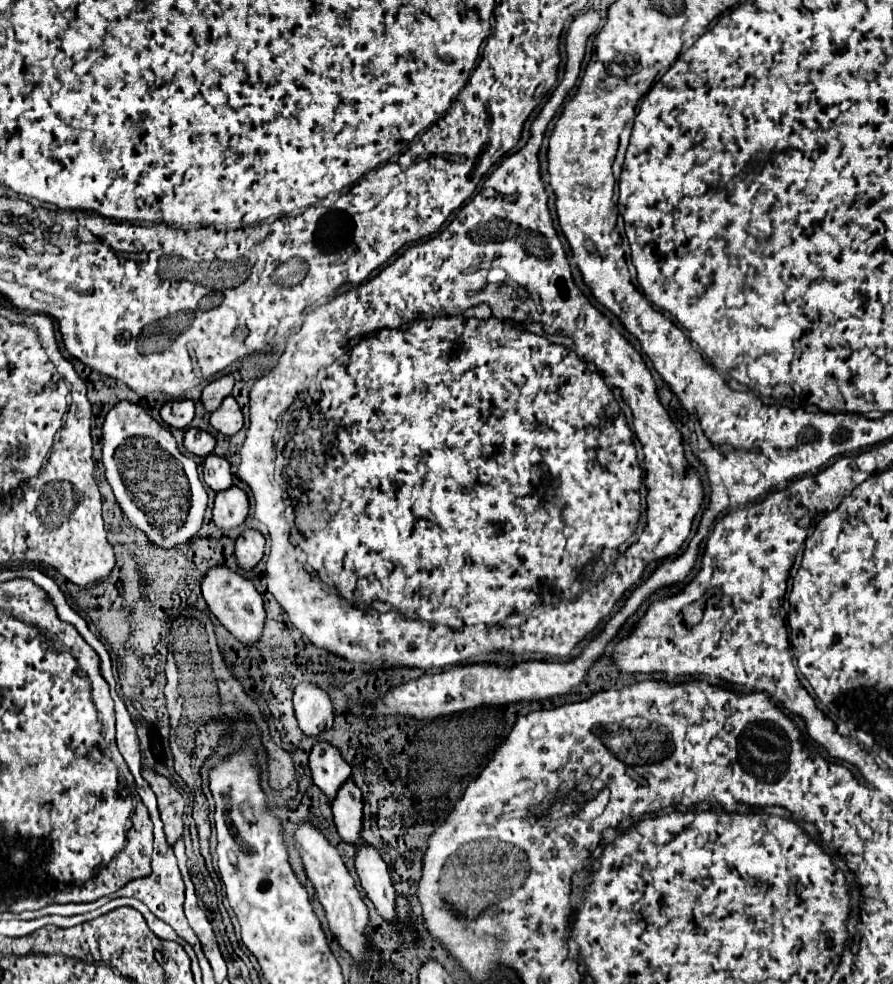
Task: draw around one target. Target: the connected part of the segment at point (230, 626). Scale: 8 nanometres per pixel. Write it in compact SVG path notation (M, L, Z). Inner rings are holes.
M217 566L207 572L201 588L209 610L241 644L251 646L261 638L265 626L265 608L263 608L263 598L259 596L251 580L239 576L237 572L231 572L225 566Z

